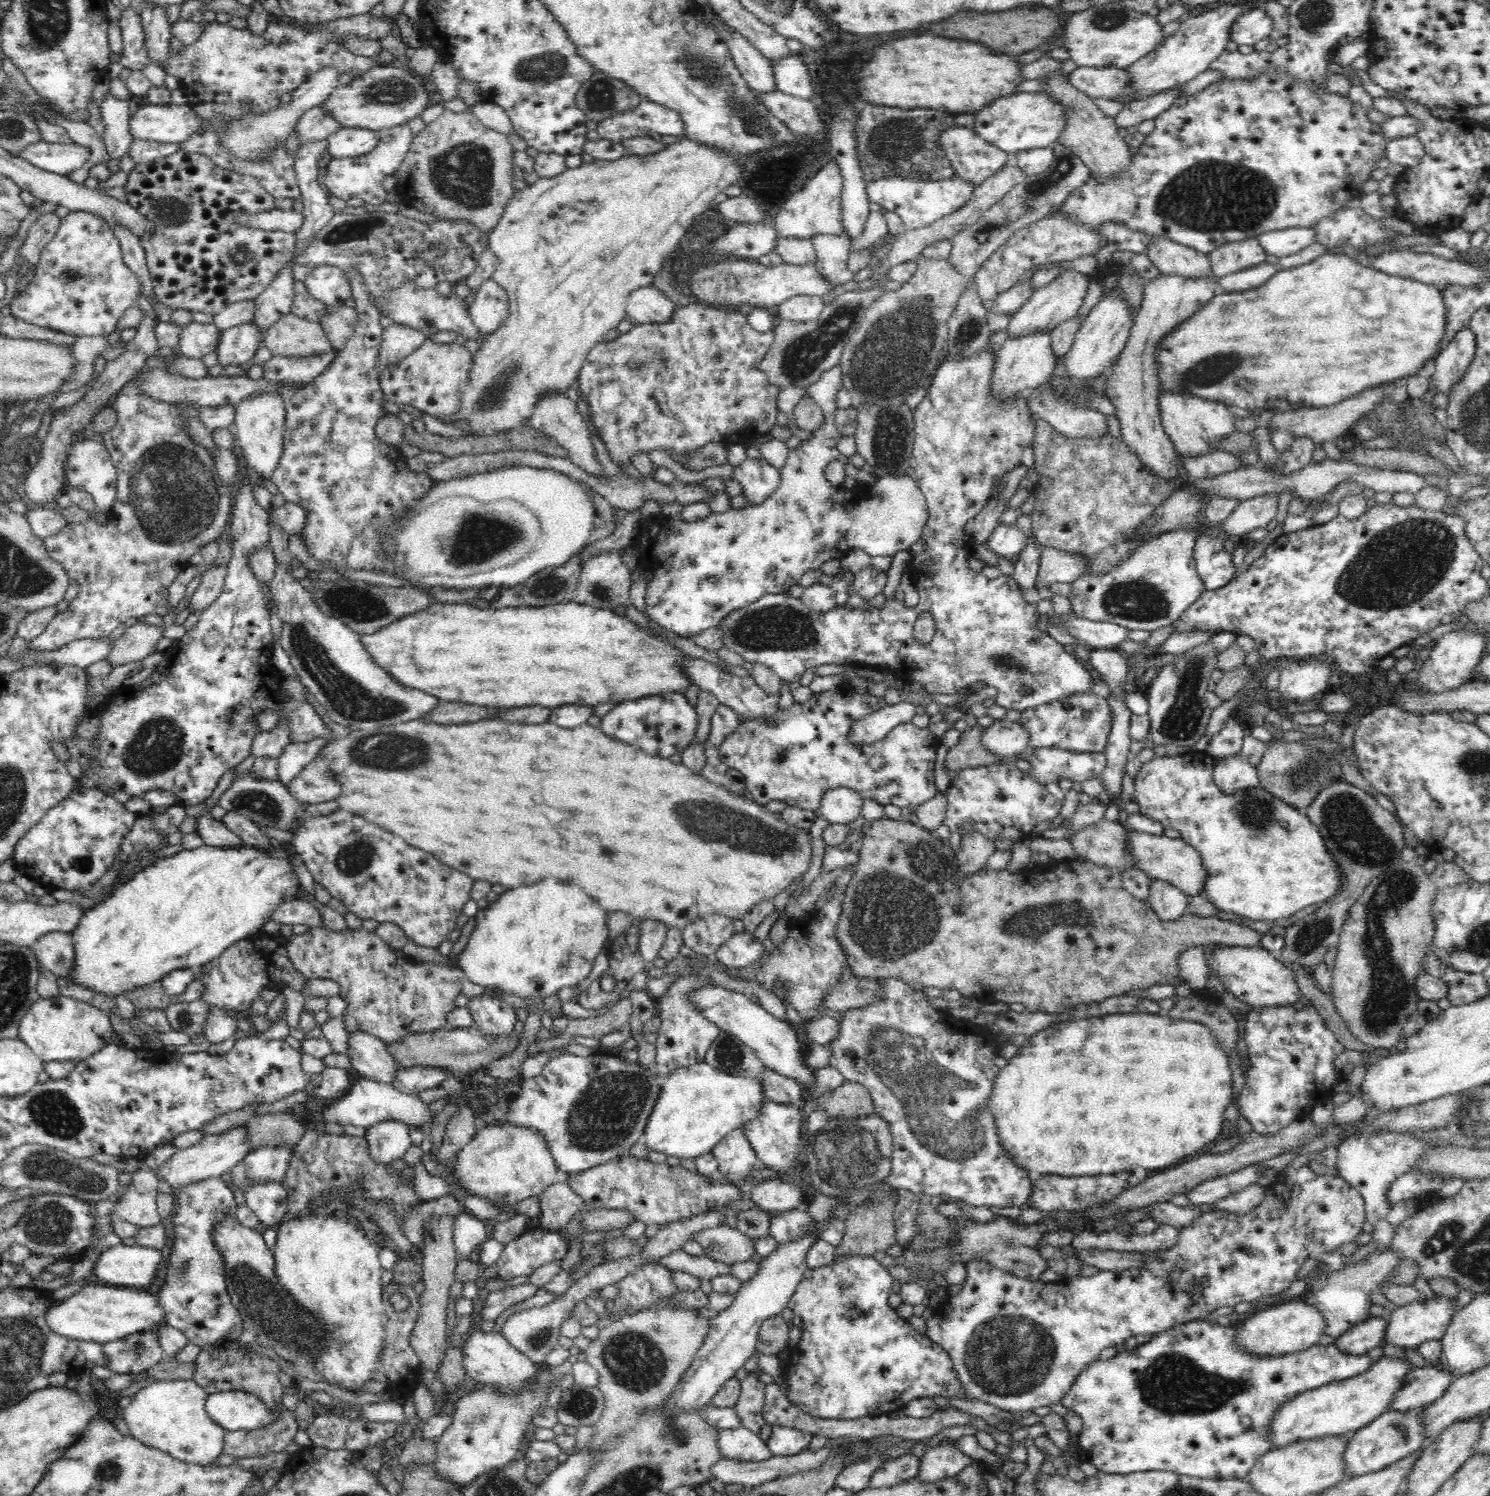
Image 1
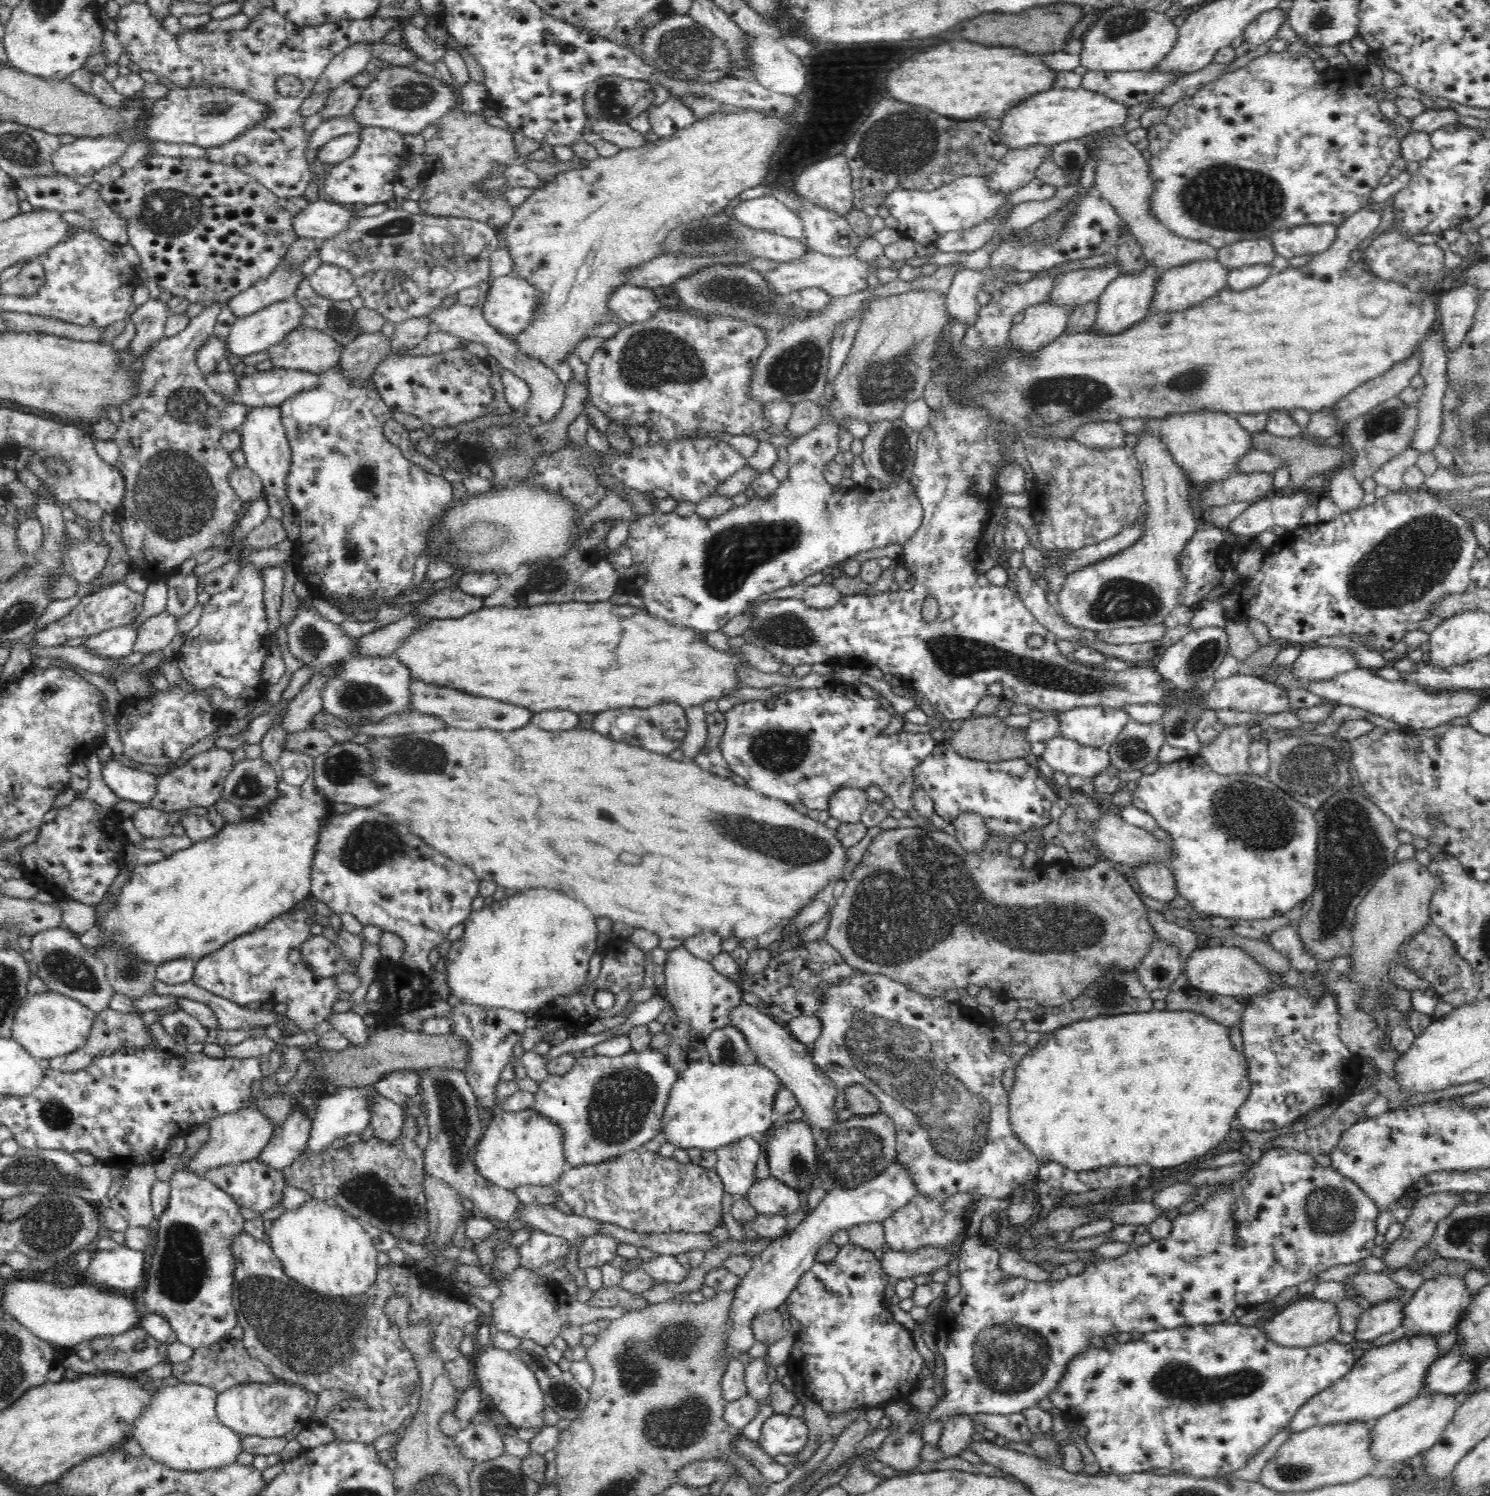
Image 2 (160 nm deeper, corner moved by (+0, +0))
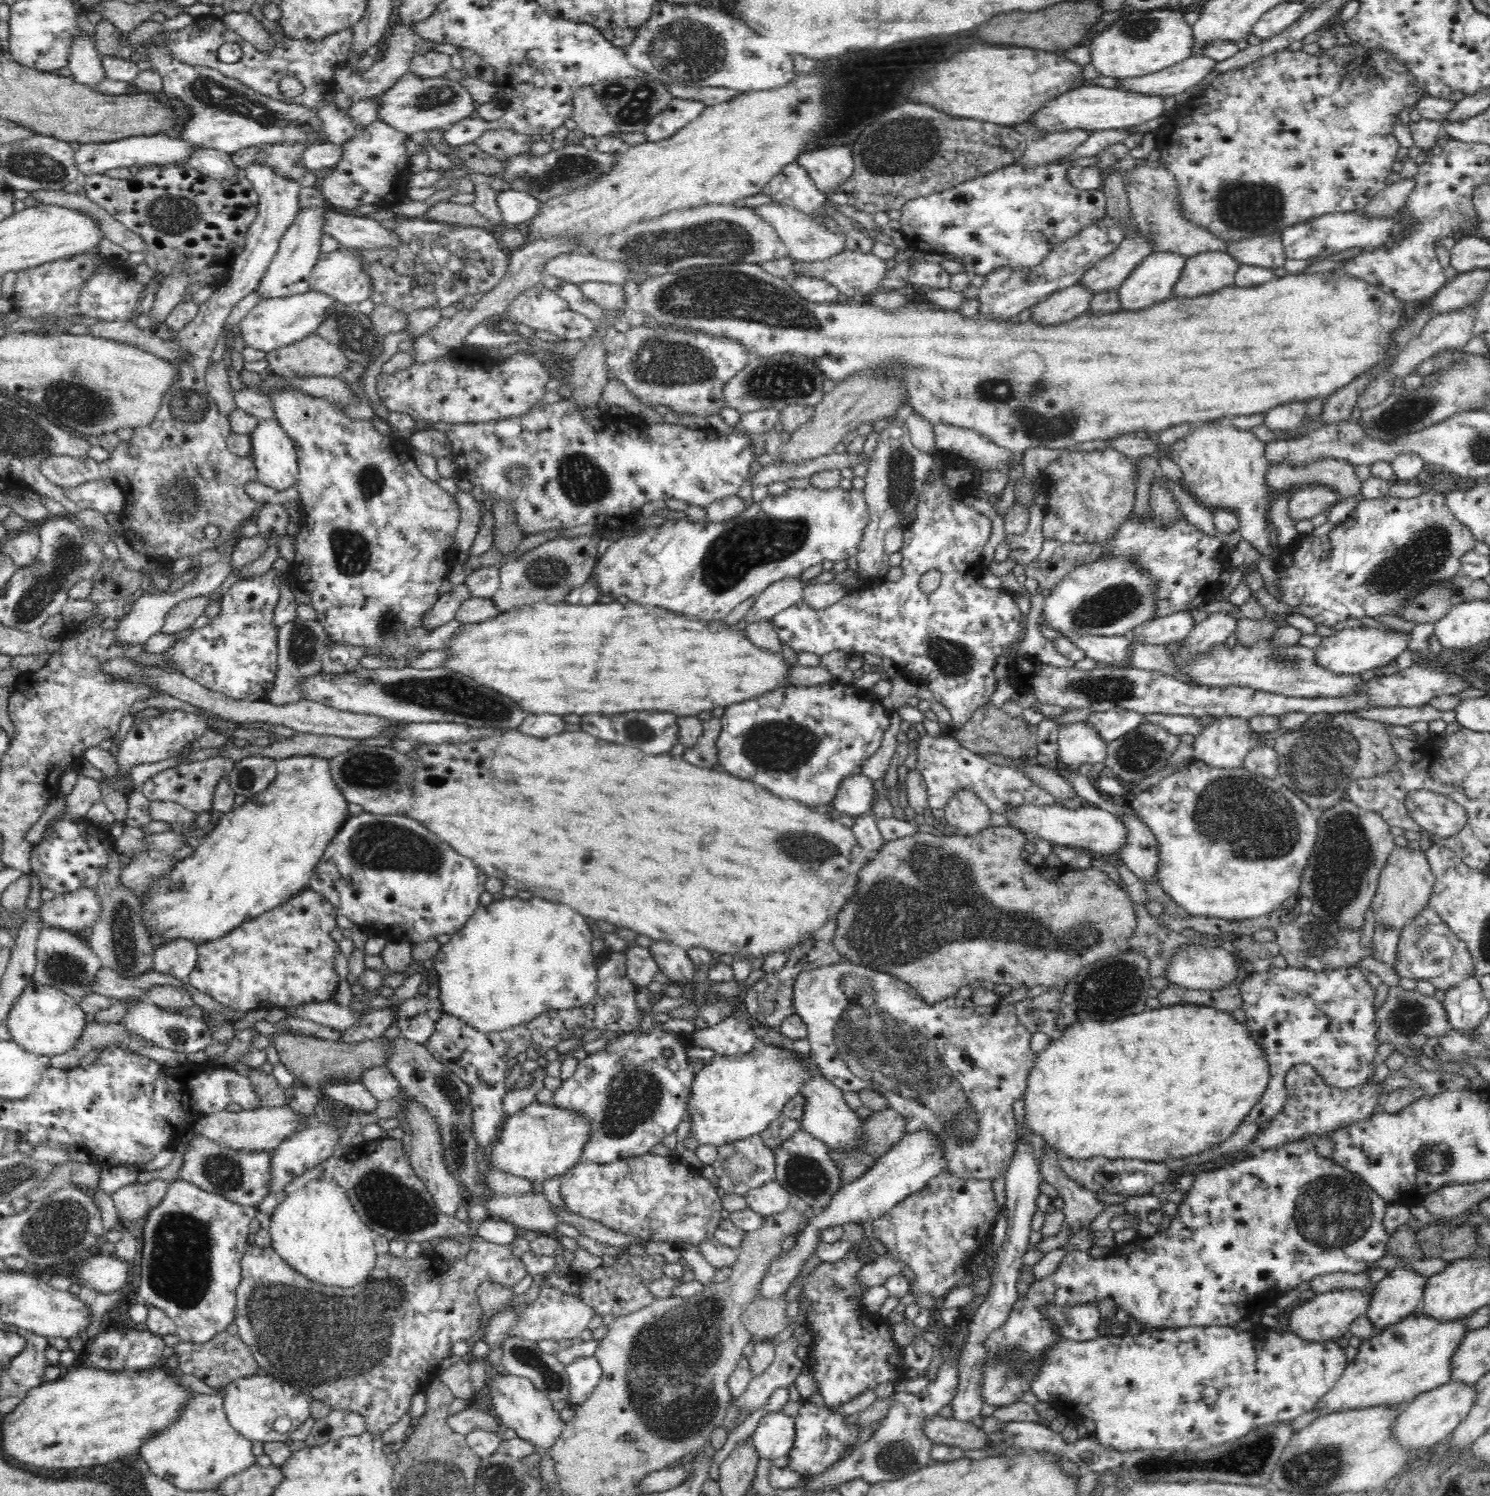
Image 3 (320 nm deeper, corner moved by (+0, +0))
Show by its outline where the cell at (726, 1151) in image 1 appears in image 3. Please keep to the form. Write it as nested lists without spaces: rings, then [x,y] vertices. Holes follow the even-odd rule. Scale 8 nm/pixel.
[[[761,1133],[718,1147],[719,1153],[714,1162],[715,1181],[717,1186],[722,1187],[726,1193],[744,1194],[754,1188],[762,1188],[768,1182],[776,1178],[776,1155],[775,1151],[766,1146]]]

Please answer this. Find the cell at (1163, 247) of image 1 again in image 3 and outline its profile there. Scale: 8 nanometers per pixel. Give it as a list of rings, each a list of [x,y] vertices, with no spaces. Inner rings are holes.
[[[1149,162],[1126,172],[1131,216],[1156,251],[1177,252],[1186,258],[1206,251],[1226,251],[1230,242],[1216,237],[1208,228],[1202,228],[1188,220],[1181,209],[1179,184],[1176,177],[1158,162]]]

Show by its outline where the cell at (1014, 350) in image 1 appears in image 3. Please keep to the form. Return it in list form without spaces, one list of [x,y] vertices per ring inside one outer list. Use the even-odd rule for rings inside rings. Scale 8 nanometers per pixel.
[[[1078,281],[1050,294],[1031,308],[1031,312],[1042,324],[1060,324],[1088,311],[1093,296],[1094,292]]]

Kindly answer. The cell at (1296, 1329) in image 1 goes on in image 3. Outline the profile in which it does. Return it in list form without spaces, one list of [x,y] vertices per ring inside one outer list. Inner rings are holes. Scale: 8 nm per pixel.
[[[1344,1288],[1338,1291],[1314,1295],[1310,1300],[1299,1302],[1289,1318],[1289,1329],[1304,1340],[1314,1342],[1336,1341],[1342,1338],[1344,1330],[1361,1316],[1366,1315],[1372,1293],[1357,1288]]]

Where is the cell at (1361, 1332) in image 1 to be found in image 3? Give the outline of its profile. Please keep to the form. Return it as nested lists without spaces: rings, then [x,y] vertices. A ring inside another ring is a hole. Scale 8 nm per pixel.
[[[1396,1267],[1373,1287],[1367,1317],[1381,1330],[1421,1308],[1427,1277],[1412,1268]]]

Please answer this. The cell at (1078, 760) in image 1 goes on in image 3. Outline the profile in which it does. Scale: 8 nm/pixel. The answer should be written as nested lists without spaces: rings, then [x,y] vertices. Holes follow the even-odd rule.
[[[1088,721],[1069,723],[1059,728],[1058,761],[1063,766],[1078,768],[1084,762],[1105,762],[1107,742]]]

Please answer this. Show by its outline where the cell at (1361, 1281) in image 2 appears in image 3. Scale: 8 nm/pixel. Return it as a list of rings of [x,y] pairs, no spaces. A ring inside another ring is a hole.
[[[1332,1272],[1318,1276],[1312,1276],[1312,1280],[1308,1280],[1309,1288],[1316,1295],[1342,1290],[1344,1288],[1357,1288],[1365,1290],[1365,1292],[1373,1292],[1375,1284],[1368,1279],[1368,1273],[1351,1273],[1351,1272]]]

